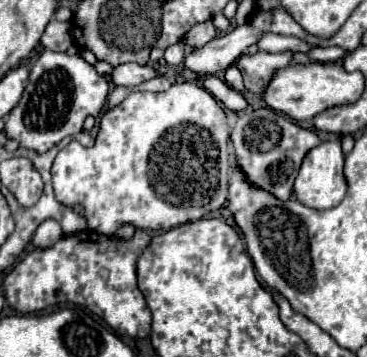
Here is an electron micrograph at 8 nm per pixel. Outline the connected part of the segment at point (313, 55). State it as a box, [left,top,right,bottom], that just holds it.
[307,46,346,62]

